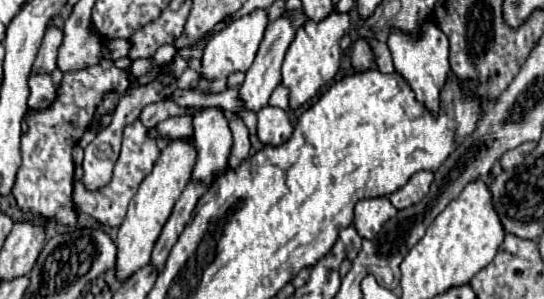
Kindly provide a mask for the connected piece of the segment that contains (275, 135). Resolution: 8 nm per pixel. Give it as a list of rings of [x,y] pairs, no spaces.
[[[262,107],[258,111],[258,139],[262,145],[282,145],[292,137],[292,125],[284,109]]]

